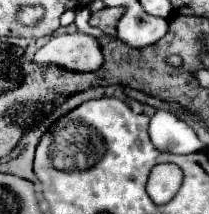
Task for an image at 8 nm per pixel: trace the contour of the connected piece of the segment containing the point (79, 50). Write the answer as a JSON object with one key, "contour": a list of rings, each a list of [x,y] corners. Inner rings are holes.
{"contour":[[[72,33],[72,35],[60,35],[60,37],[54,37],[50,39],[38,53],[38,57],[32,59],[34,63],[38,65],[60,65],[64,69],[70,69],[70,71],[96,71],[102,63],[102,53],[100,53],[100,47],[98,47],[98,41],[90,35],[84,35],[84,33]]]}

